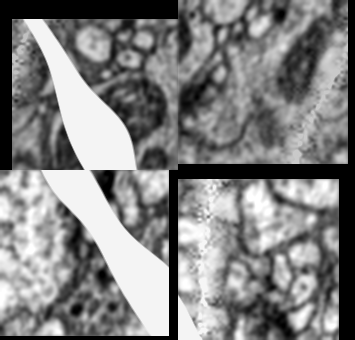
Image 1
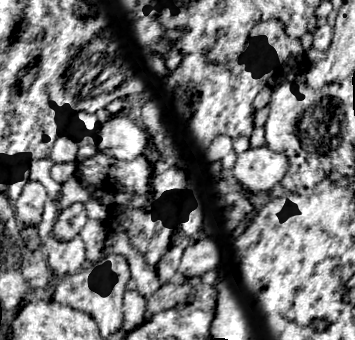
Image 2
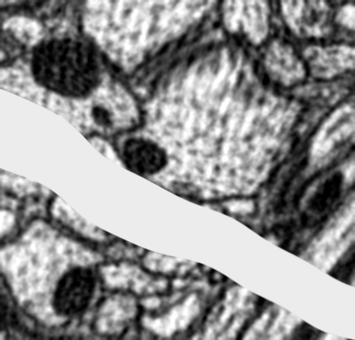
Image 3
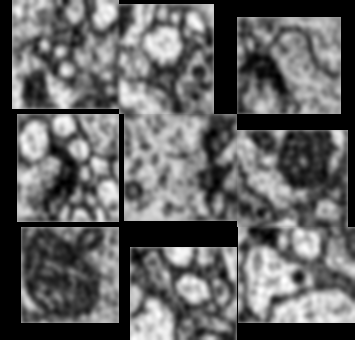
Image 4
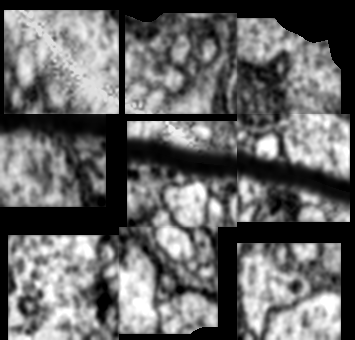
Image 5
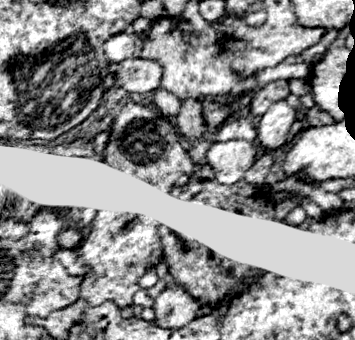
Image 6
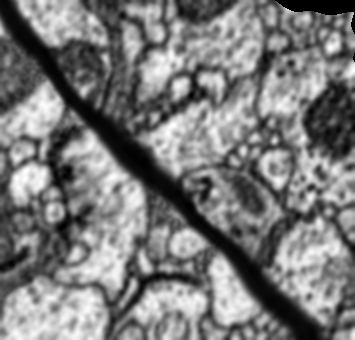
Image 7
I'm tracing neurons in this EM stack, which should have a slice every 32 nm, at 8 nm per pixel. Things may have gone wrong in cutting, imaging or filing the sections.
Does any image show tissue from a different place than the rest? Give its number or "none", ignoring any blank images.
3

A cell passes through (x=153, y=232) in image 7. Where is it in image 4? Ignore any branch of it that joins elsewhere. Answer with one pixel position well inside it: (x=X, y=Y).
(x=222, y=293)

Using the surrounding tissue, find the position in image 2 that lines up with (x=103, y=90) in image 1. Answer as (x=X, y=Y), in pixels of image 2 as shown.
(x=127, y=85)

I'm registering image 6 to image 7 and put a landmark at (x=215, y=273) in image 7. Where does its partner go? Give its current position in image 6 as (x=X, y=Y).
(x=314, y=136)

